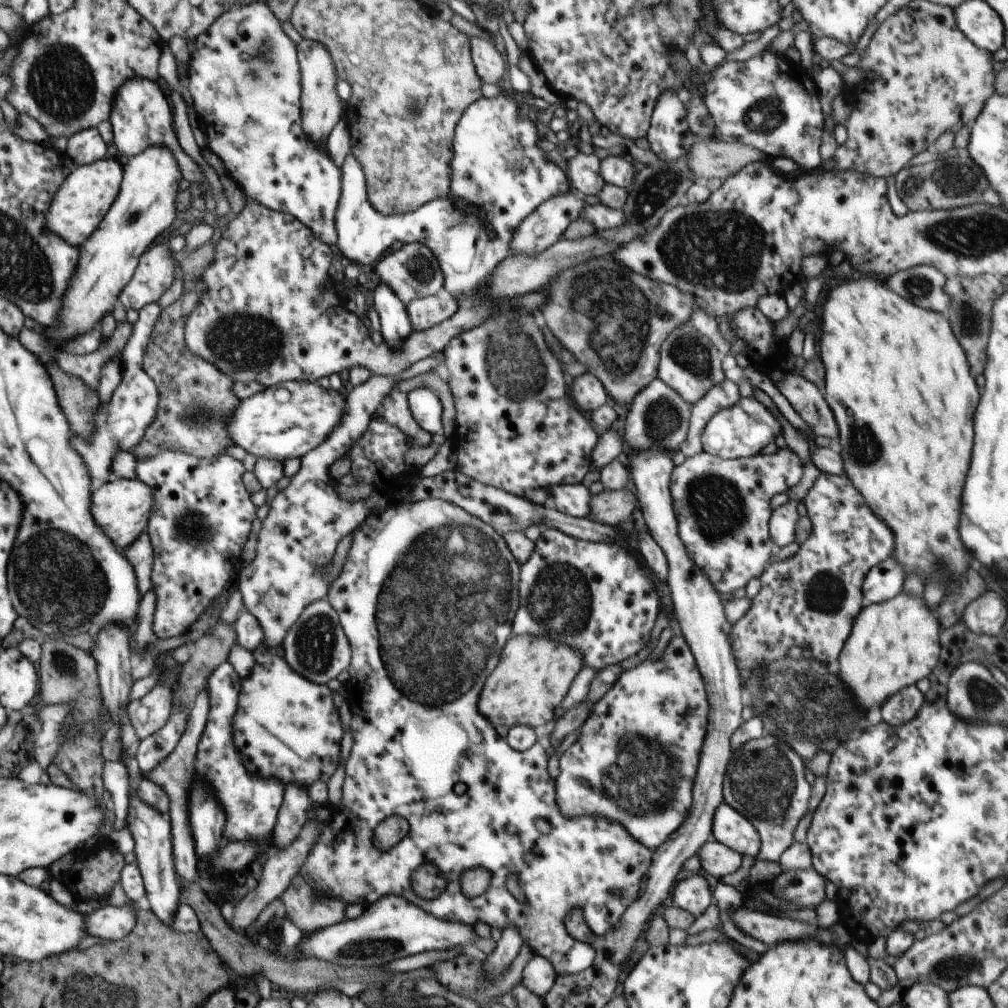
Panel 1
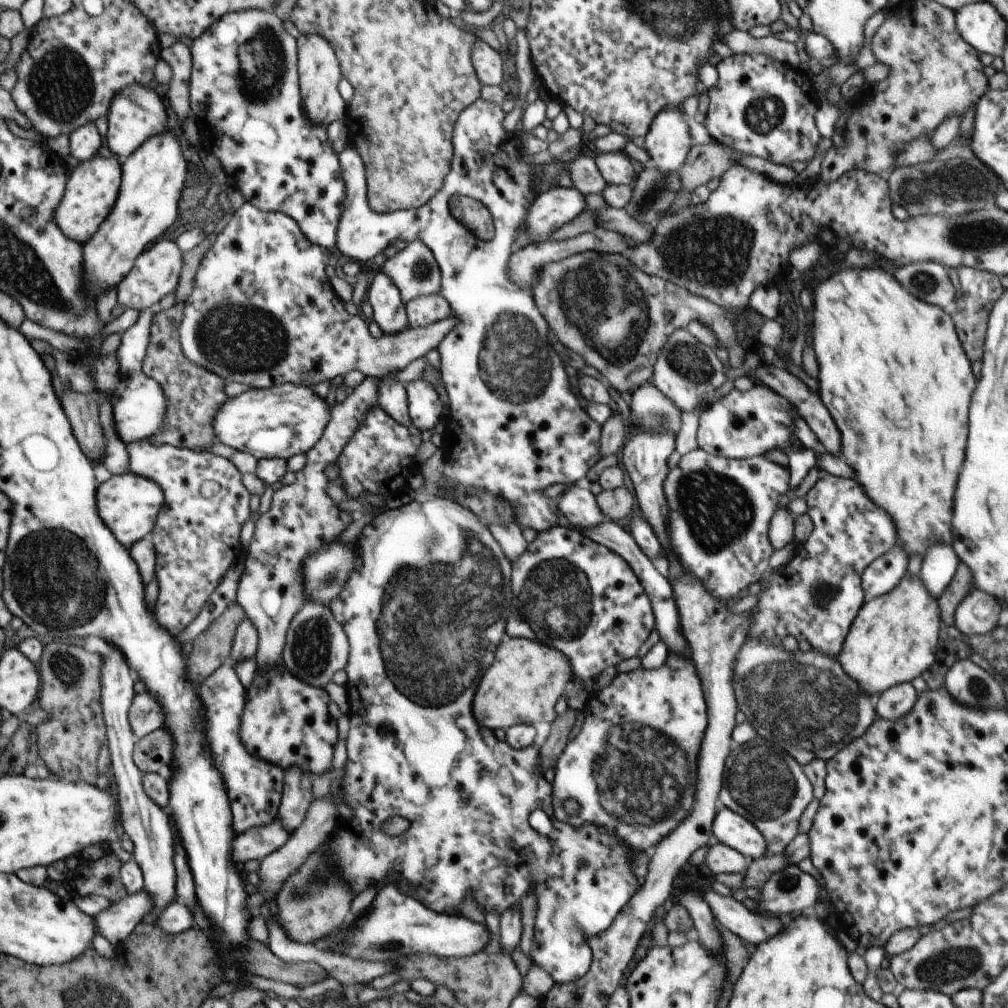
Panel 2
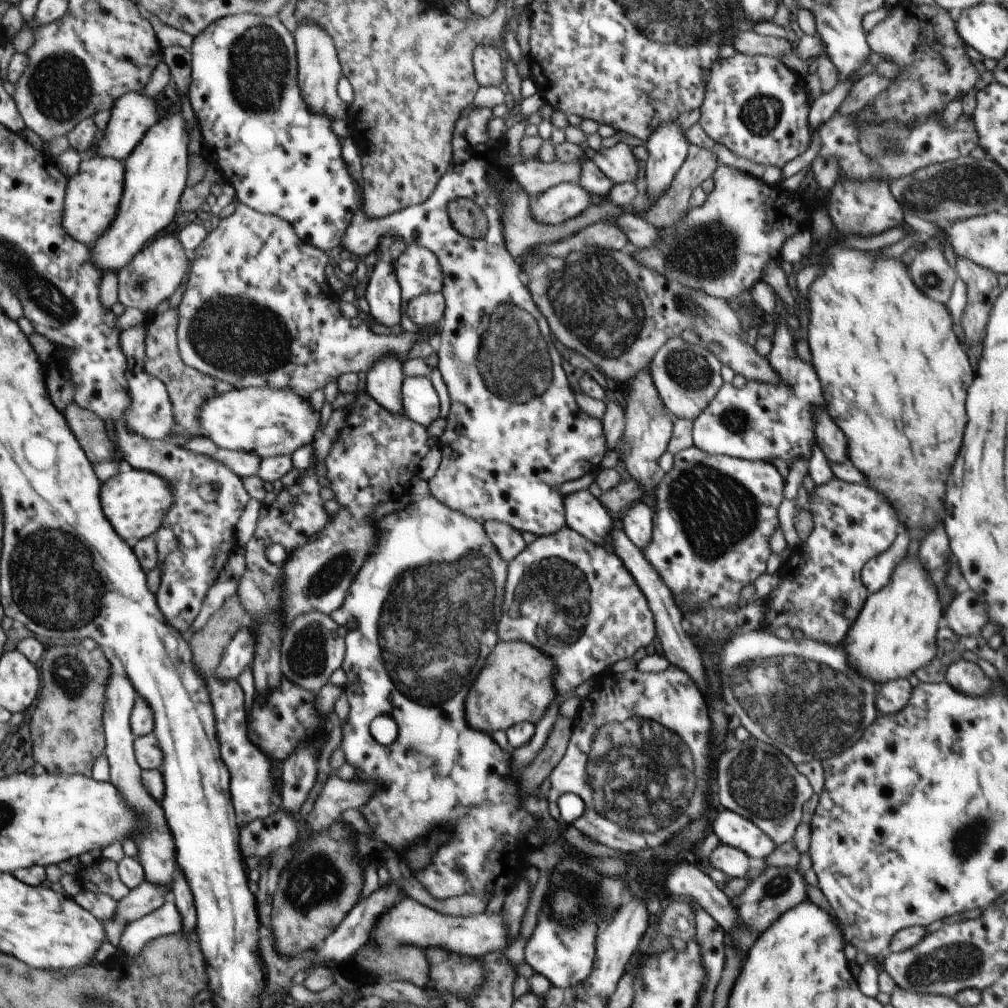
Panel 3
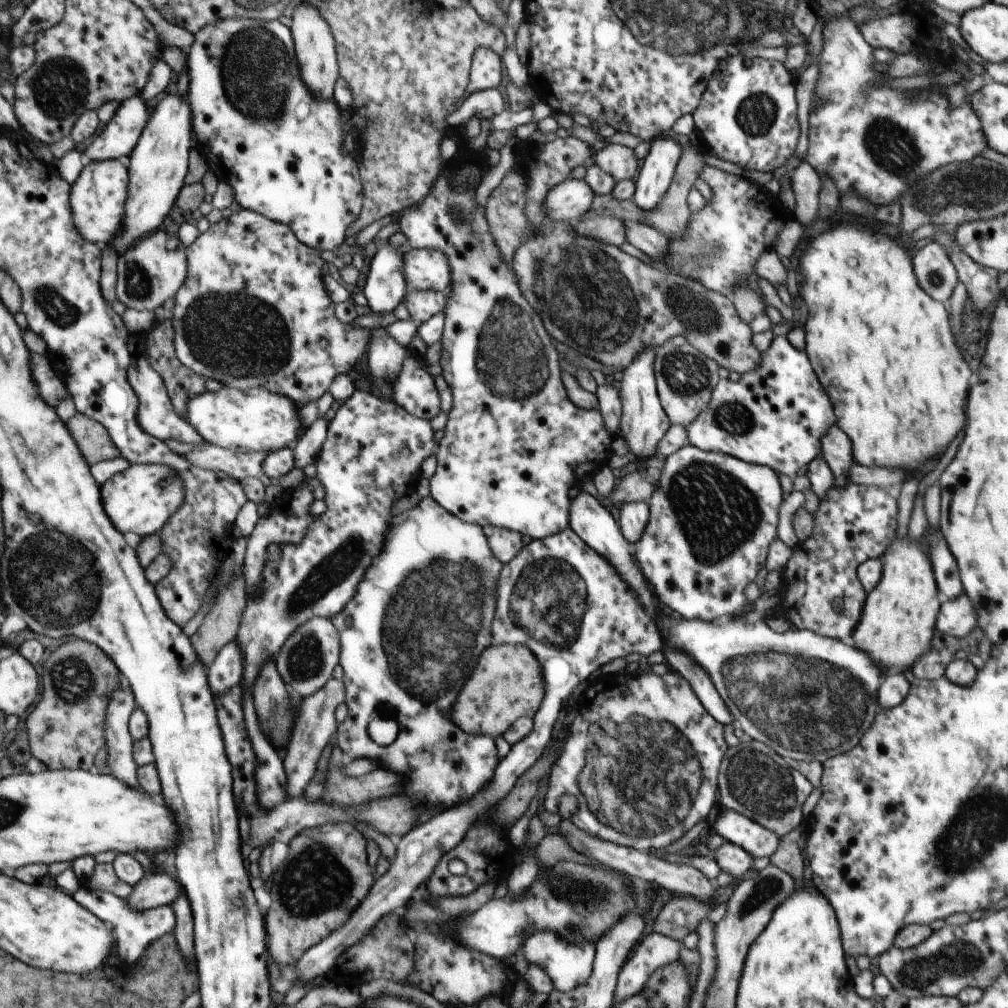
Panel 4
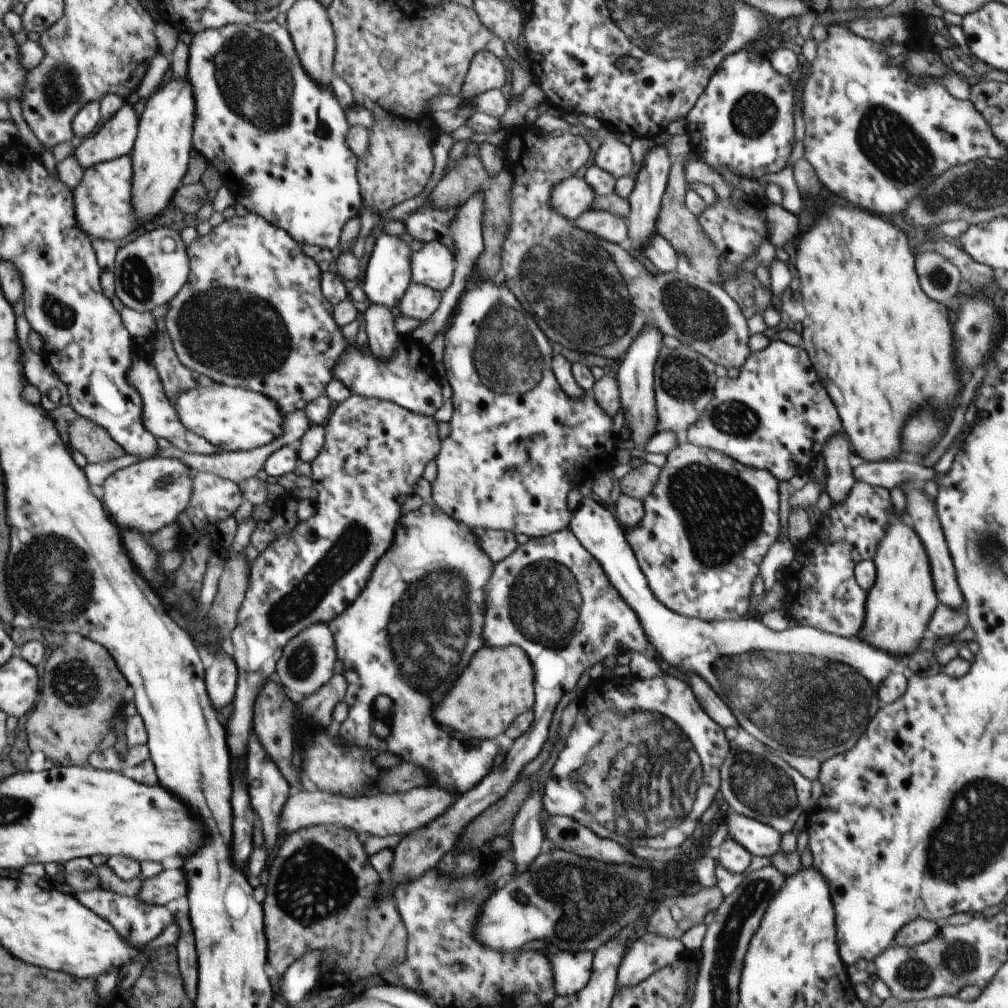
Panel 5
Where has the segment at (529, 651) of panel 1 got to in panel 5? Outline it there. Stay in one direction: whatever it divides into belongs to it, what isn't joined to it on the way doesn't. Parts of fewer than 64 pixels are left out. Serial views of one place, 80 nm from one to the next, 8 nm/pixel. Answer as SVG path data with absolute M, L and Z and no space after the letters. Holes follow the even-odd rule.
M484 646L474 653L470 666L460 676L460 684L434 708L434 718L444 726L460 730L470 739L495 739L507 732L517 716L533 710L534 679L532 663L519 646Z

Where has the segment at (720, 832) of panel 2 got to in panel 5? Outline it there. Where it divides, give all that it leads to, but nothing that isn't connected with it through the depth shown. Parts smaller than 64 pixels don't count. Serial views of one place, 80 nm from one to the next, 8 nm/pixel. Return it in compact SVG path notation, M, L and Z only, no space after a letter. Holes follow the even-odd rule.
M728 812L724 818L727 833L752 856L771 857L781 848L782 835L770 825L737 812Z

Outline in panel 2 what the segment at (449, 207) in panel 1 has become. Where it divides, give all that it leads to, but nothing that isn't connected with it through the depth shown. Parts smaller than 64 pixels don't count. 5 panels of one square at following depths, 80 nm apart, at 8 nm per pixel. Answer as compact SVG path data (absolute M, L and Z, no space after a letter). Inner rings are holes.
M482 99L470 104L460 114L453 130L454 158L450 172L438 193L419 208L380 214L372 211L367 202L365 164L362 163L360 149L349 143L339 155L346 184L346 206L338 226L336 246L343 255L358 263L382 254L394 240L408 243L420 240L432 252L441 271L440 293L450 306L450 318L458 320L454 329L442 338L440 347L436 348L440 354L439 373L450 402L450 413L445 422L444 440L440 449L443 452L439 465L442 482L450 494L454 494L454 490L459 493L462 490L488 490L494 494L494 498L504 498L516 508L516 525L540 533L560 525L558 520L561 515L558 506L544 490L554 484L573 484L587 476L590 468L603 458L600 454L602 434L600 424L585 412L580 406L580 399L572 393L562 359L548 344L548 326L540 316L532 294L518 286L514 278L510 278L514 236L526 219L528 206L532 206L538 194L532 190L532 166L520 160L525 151L521 148L524 139L518 137L519 126L512 132L504 130L504 118L506 114L501 104L484 102ZM502 152L509 156L496 155ZM454 196L478 200L488 208L495 226L494 238L488 242L476 238L450 214L449 200ZM510 346L514 348L516 356L522 358L510 358Z

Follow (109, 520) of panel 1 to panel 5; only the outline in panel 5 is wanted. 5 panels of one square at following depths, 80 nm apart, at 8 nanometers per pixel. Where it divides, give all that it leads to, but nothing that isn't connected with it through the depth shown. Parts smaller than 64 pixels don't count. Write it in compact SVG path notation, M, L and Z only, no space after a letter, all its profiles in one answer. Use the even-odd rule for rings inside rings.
M164 456L138 460L118 469L103 482L103 502L112 521L122 528L137 530L144 536L174 524L192 500L193 479L189 470L181 459Z

